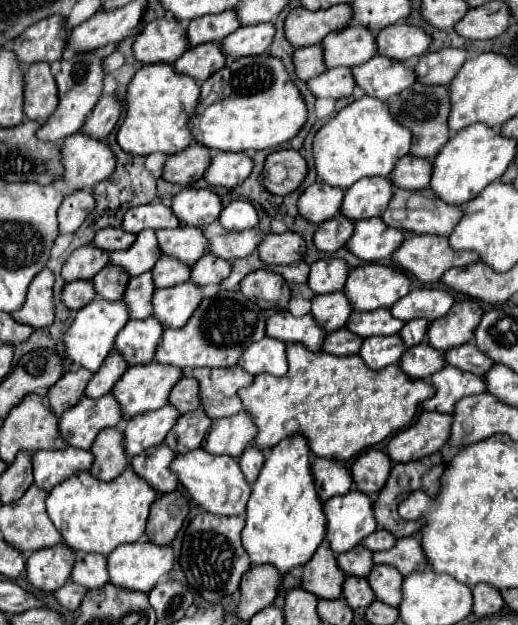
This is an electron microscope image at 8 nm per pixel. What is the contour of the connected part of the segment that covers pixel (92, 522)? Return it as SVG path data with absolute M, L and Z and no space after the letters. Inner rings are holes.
M130 469L108 483L84 471L54 487L46 497L46 509L62 535L62 543L74 553L110 555L118 545L136 543L144 537L148 511L154 499L156 491L142 483Z

